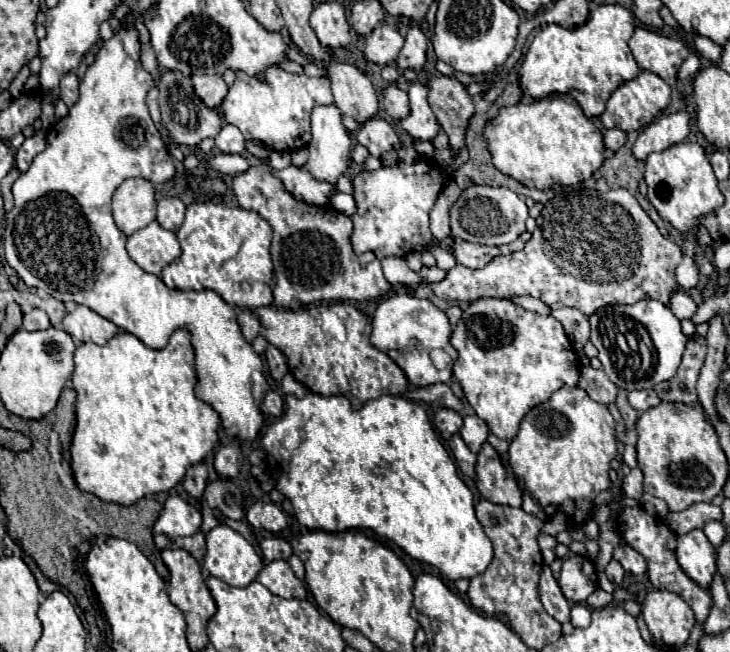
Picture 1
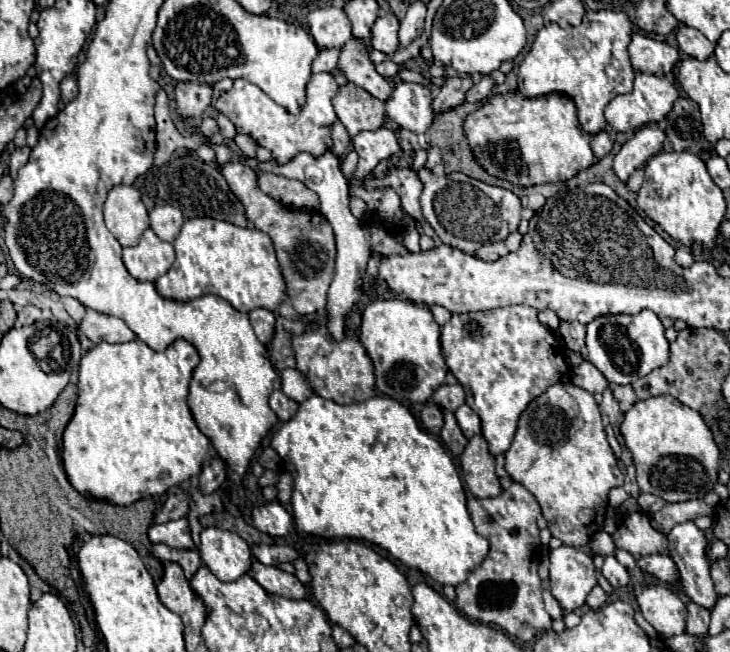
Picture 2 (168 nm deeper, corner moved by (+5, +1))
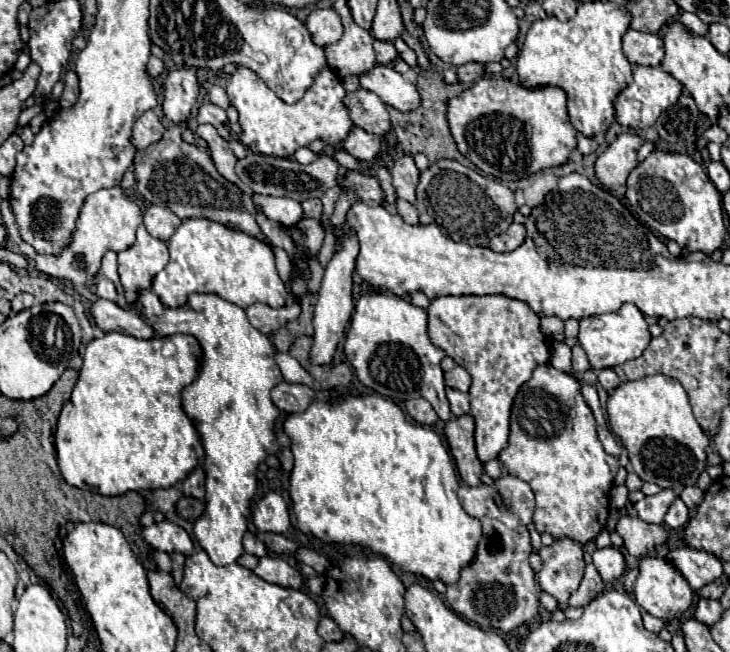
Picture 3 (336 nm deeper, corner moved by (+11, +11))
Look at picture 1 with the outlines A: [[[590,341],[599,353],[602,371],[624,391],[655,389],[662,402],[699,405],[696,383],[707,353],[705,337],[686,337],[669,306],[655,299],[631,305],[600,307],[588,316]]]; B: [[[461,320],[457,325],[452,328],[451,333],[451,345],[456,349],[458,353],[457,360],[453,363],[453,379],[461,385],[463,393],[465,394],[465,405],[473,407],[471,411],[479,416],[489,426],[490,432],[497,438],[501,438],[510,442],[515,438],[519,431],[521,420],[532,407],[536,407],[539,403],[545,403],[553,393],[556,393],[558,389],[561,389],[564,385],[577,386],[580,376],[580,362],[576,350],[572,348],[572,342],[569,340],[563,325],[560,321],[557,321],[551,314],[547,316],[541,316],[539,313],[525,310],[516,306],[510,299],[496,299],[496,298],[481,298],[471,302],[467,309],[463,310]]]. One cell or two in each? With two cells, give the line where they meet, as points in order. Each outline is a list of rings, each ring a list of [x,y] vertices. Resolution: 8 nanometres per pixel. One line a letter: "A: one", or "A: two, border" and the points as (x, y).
A: two, border (690, 337), (686, 342), (674, 374), (663, 382), (659, 382), (654, 388)
B: one

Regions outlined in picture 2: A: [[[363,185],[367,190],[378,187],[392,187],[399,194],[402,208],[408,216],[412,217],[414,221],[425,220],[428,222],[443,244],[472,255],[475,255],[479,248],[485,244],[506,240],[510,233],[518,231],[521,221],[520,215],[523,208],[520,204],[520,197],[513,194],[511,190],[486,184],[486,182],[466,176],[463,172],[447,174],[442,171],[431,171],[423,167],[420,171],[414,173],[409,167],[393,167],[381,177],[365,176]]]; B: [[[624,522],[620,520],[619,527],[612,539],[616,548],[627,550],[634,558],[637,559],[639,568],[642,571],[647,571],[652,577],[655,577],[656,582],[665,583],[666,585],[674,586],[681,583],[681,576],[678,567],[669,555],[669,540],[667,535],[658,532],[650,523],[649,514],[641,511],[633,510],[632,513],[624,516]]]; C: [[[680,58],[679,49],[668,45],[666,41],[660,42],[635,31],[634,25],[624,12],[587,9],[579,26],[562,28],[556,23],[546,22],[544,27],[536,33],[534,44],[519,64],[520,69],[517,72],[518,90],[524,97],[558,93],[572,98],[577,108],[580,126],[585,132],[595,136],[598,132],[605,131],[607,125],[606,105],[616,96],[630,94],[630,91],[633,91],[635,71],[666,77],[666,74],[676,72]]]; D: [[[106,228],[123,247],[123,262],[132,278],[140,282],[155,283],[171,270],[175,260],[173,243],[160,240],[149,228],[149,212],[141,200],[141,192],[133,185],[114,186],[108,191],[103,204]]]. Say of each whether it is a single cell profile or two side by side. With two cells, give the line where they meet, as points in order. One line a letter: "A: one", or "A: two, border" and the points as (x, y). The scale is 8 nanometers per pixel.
A: two, border (417, 172), (417, 177), (422, 184), (418, 203), (423, 219)
B: two, border (668, 555), (651, 553), (637, 559)
C: two, border (635, 31), (630, 36), (626, 48), (630, 65), (634, 71)
D: two, border (148, 226), (139, 237), (136, 245), (123, 247)

